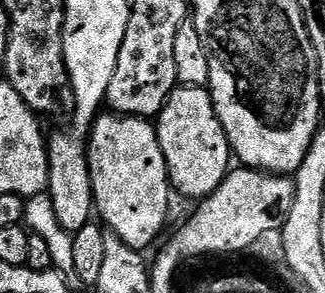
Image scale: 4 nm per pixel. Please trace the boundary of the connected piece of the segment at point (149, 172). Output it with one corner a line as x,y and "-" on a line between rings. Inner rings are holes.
100,113
89,131
89,161
95,210
98,217
103,217
102,225
134,250
146,251
146,246
162,232
167,205
173,199
156,127
145,118

